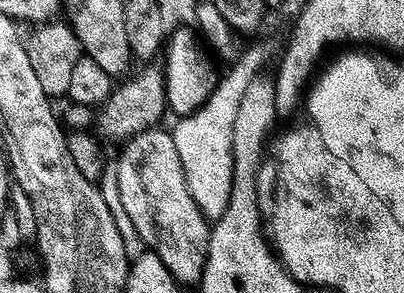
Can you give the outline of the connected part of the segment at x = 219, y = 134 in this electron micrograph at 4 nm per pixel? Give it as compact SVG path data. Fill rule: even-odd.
M264 36L256 41L254 41L238 58L238 60L231 66L230 70L224 75L224 73L217 79L217 84L215 88L212 90L210 97L204 101L203 105L199 107L192 114L183 115L176 120L175 126L171 127L171 134L174 138L174 144L176 146L176 151L178 152L178 156L180 157L180 164L182 164L183 174L185 176L185 182L187 184L187 188L192 196L192 198L197 202L199 207L203 210L209 210L215 206L216 202L220 202L219 204L226 204L232 195L232 186L233 186L233 130L234 130L234 121L236 121L238 116L238 107L240 103L244 102L246 89L250 86L252 82L254 82L261 74L259 74L264 66L264 64L268 63L271 59L272 61L275 59L276 53L279 51L280 44L270 36Z

